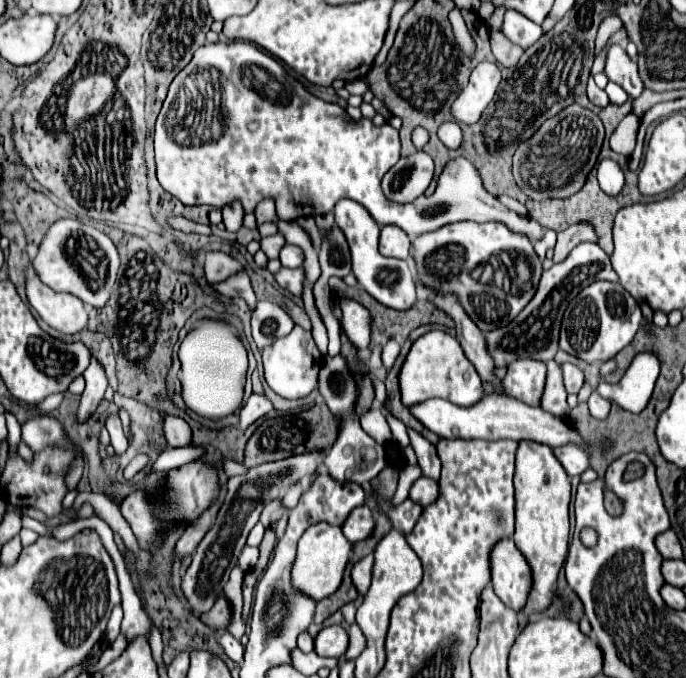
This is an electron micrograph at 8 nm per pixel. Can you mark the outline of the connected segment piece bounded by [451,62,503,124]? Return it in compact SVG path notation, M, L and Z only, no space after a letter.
M481 62L473 70L465 90L457 96L457 100L451 106L453 120L463 124L477 124L489 102L495 99L501 80L503 78L497 64Z

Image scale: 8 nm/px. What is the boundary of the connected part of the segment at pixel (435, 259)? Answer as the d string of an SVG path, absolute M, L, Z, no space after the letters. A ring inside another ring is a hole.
M455 222L435 232L421 234L415 240L415 270L423 286L453 292L459 296L465 312L483 330L495 330L513 322L531 302L543 264L525 234L513 234L501 222Z

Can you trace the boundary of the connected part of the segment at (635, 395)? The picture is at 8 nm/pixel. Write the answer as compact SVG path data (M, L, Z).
M642 352L635 356L617 386L599 380L597 392L605 400L617 402L623 410L641 412L651 398L657 376L659 376L659 360L651 352Z

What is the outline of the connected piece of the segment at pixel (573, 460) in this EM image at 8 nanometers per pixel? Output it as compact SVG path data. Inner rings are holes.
M561 446L561 448L555 448L553 454L557 456L557 460L561 462L561 466L569 476L579 476L589 466L587 452L577 446Z

